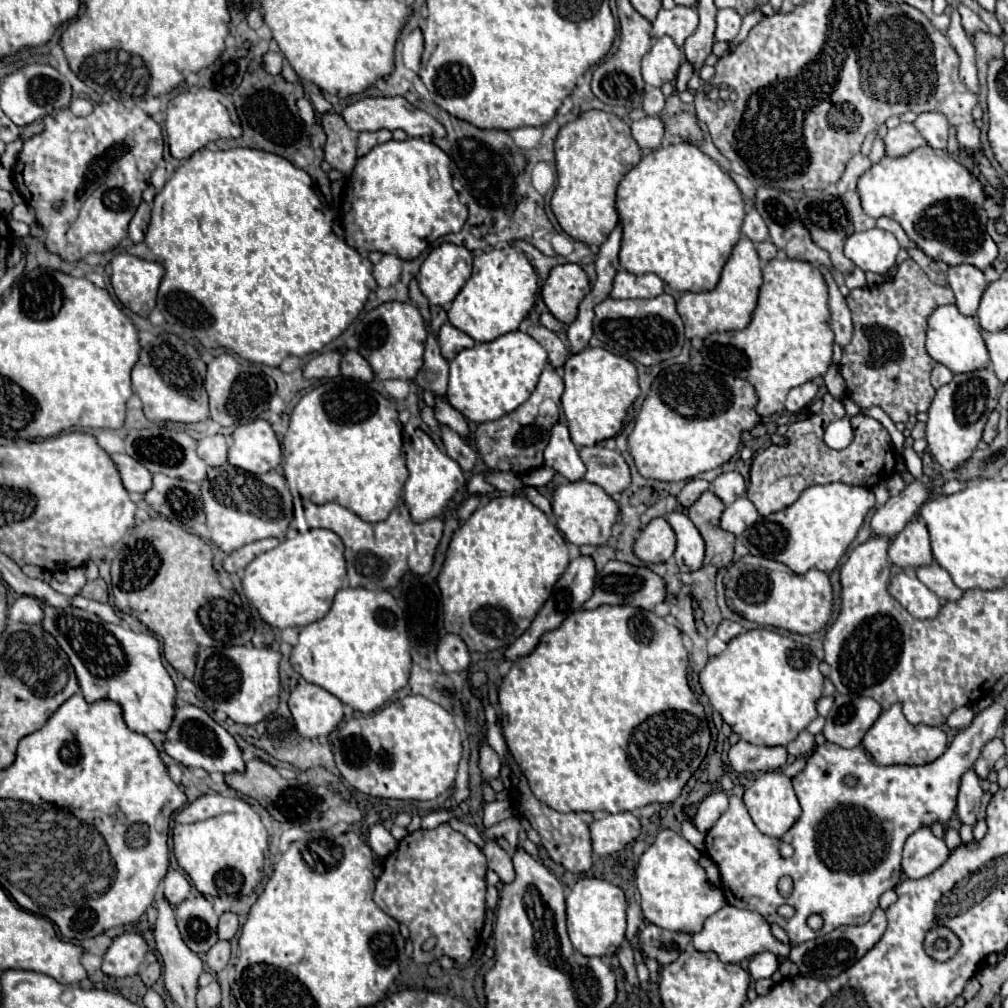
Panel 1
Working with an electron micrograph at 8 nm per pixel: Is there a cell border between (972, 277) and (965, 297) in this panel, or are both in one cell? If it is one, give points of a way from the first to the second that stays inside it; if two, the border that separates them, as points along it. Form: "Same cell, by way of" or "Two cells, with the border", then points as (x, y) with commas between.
Same cell, by way of (969, 288)

